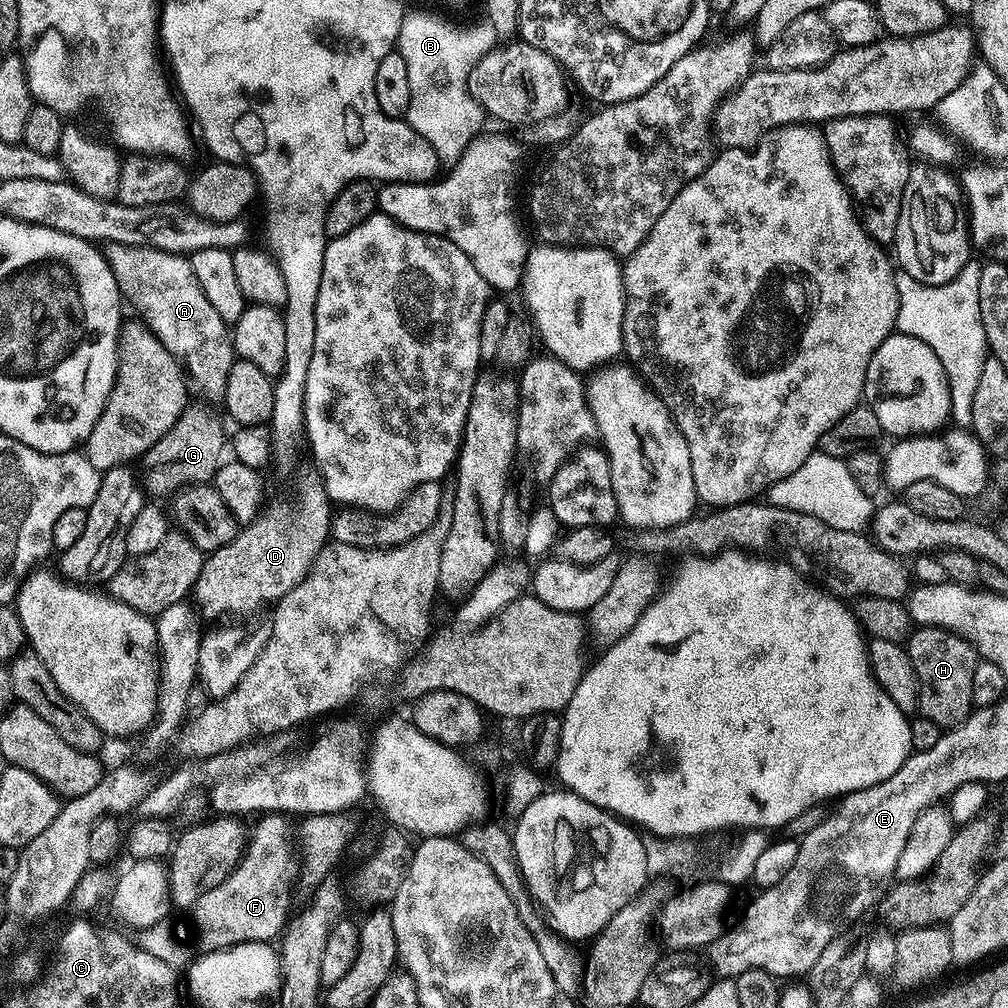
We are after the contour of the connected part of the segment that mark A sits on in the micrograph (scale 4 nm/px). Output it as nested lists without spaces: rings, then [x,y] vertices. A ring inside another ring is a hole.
[[[109,243],[103,249],[105,260],[112,268],[114,278],[120,287],[120,295],[141,312],[143,323],[170,350],[170,354],[180,361],[191,387],[201,396],[201,401],[223,401],[226,394],[226,378],[230,378],[230,366],[234,359],[232,334],[229,325],[218,318],[214,306],[210,306],[206,294],[202,294],[202,286],[198,286],[198,278],[192,269],[192,261],[187,255],[178,252],[163,252],[158,248],[149,248],[142,244]]]

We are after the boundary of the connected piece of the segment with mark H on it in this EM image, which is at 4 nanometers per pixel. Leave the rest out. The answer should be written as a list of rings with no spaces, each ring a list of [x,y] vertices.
[[[927,626],[917,627],[908,637],[906,647],[910,654],[910,666],[914,666],[914,674],[918,678],[919,715],[930,718],[930,722],[942,730],[956,728],[974,711],[971,688],[978,661],[975,648],[945,628]]]

